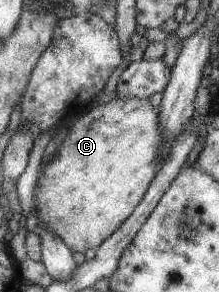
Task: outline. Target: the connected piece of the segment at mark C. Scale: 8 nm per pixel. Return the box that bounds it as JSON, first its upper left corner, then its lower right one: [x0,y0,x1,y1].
[33,97,165,254]

